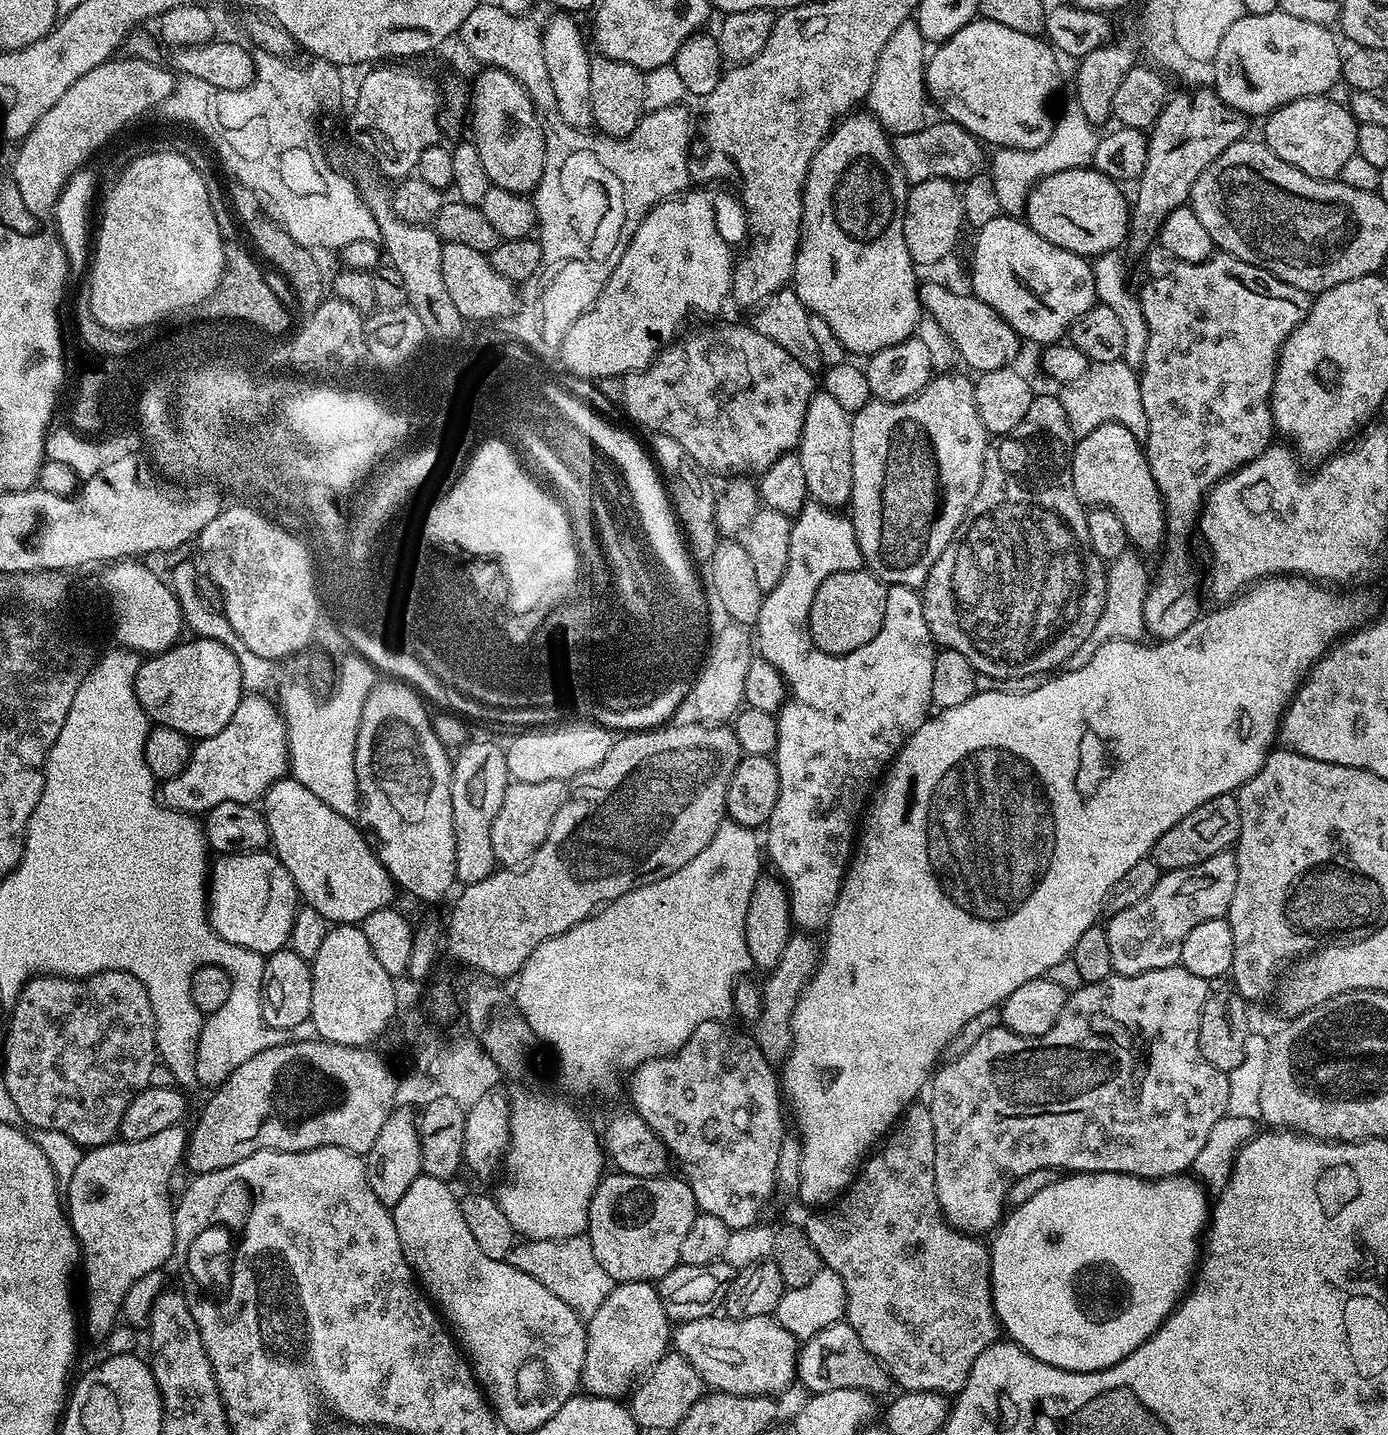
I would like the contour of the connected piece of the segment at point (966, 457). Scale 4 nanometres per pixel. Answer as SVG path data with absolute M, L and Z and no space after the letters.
M933 375L928 385L908 400L891 404L873 399L852 416L850 454L854 482L850 501L850 519L864 559L863 567L886 585L923 589L934 562L952 541L952 535L964 520L984 473L984 455L990 433L982 426L976 409L976 390L964 376Z

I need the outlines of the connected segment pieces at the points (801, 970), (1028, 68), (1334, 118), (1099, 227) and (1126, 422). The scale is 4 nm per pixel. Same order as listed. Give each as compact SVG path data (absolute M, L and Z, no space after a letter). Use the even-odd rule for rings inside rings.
M804 934L789 936L786 950L782 950L782 958L778 962L778 966L774 966L772 971L767 973L765 980L768 981L762 984L762 1007L760 1015L754 1021L754 1027L756 1027L754 1043L768 1063L773 1066L780 1066L784 1063L786 1045L790 1040L788 1023L792 1017L792 1006L798 1002L800 992L814 971L812 965L814 952L812 956L812 944L807 939L811 940Z
M977 18L935 51L926 60L924 86L947 119L996 148L1037 148L1047 142L1054 123L1052 99L1060 88L1058 56L1047 39Z
M1328 94L1298 98L1269 112L1263 121L1262 143L1278 154L1282 162L1290 162L1290 166L1302 170L1302 174L1310 174L1310 178L1337 179L1342 166L1346 166L1347 160L1356 155L1358 121L1345 105L1343 108L1332 98Z
M1091 166L1083 168L1071 168L1070 170L1062 170L1058 174L1050 174L1044 180L1033 186L1032 193L1028 195L1028 203L1024 205L1023 215L1026 217L1028 227L1033 228L1042 238L1046 238L1046 242L1054 242L1054 246L1058 246L1062 250L1070 250L1074 254L1085 258L1095 258L1104 252L1117 250L1127 241L1130 231L1130 200L1124 197L1124 192L1120 189L1121 185L1115 180L1111 180L1106 174L1096 171Z
M1126 361L1089 363L1086 372L1074 382L1063 385L1058 395L1062 402L1062 410L1066 410L1068 430L1073 437L1085 436L1098 426L1114 423L1130 430L1130 434L1134 434L1136 440L1147 441L1148 427L1146 410L1142 410L1140 377Z

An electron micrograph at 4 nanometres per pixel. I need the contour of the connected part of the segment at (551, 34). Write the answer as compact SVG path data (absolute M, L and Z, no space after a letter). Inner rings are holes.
M556 14L556 17L553 18L552 21L549 22L548 25L543 25L542 35L540 37L540 41L542 42L542 54L540 55L542 58L546 58L546 70L550 74L550 90L554 90L554 98L556 99L556 106L554 109L555 115L557 116L559 123L567 124L570 128L579 128L581 130L588 130L593 127L592 123L592 107L590 106L590 78L588 77L588 61L590 59L590 50L588 52L587 48L584 46L584 38L580 34L580 28L575 24L573 17L568 14Z

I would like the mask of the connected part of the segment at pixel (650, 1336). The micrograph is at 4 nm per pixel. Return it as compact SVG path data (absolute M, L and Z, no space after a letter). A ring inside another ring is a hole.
M639 1280L629 1284L617 1283L610 1295L599 1306L597 1312L587 1317L586 1327L587 1340L585 1342L583 1375L585 1377L596 1376L600 1372L600 1389L598 1389L598 1392L604 1398L623 1397L623 1392L625 1391L625 1395L633 1387L634 1381L643 1377L648 1369L653 1368L670 1348L668 1315L662 1310L657 1285L647 1280Z

